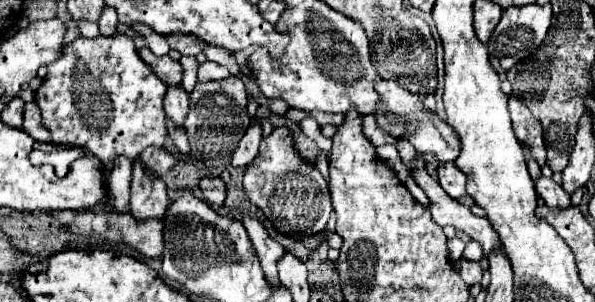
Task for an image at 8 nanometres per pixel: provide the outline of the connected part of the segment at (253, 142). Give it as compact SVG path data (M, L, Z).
M252 118L252 124L254 126L248 128L248 132L242 136L238 148L232 154L230 164L236 166L236 168L238 166L248 166L256 158L256 154L258 154L258 146L260 146L260 140L262 140L262 128L256 126L258 118Z

